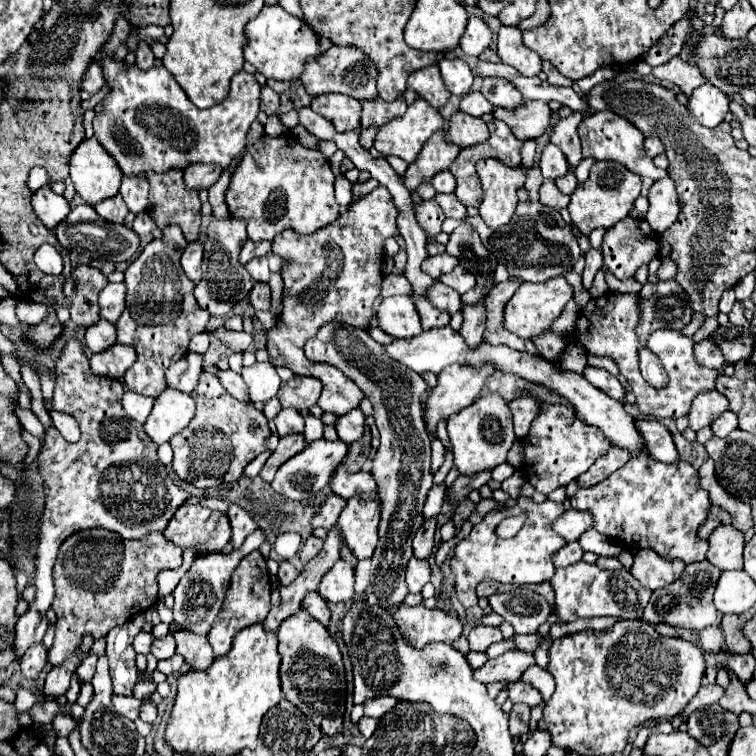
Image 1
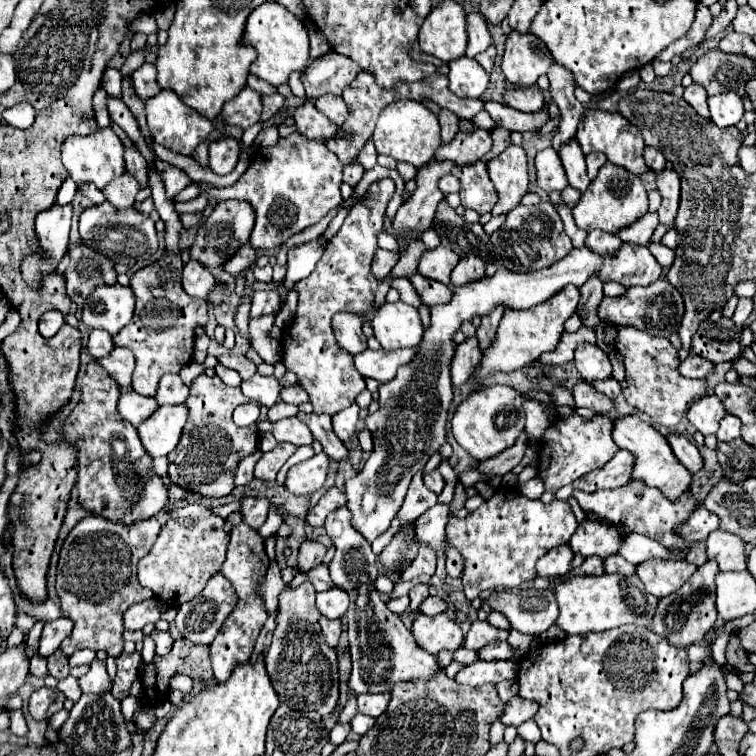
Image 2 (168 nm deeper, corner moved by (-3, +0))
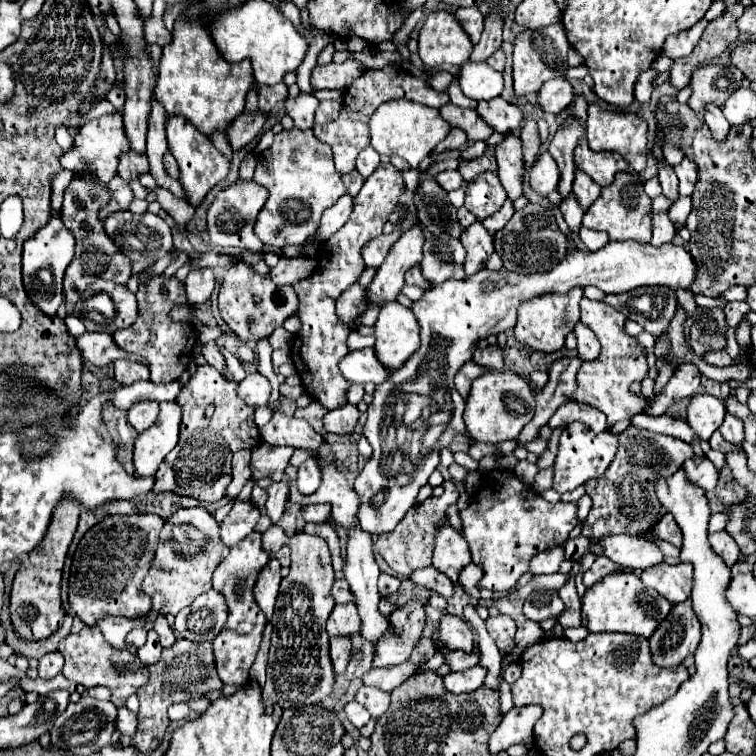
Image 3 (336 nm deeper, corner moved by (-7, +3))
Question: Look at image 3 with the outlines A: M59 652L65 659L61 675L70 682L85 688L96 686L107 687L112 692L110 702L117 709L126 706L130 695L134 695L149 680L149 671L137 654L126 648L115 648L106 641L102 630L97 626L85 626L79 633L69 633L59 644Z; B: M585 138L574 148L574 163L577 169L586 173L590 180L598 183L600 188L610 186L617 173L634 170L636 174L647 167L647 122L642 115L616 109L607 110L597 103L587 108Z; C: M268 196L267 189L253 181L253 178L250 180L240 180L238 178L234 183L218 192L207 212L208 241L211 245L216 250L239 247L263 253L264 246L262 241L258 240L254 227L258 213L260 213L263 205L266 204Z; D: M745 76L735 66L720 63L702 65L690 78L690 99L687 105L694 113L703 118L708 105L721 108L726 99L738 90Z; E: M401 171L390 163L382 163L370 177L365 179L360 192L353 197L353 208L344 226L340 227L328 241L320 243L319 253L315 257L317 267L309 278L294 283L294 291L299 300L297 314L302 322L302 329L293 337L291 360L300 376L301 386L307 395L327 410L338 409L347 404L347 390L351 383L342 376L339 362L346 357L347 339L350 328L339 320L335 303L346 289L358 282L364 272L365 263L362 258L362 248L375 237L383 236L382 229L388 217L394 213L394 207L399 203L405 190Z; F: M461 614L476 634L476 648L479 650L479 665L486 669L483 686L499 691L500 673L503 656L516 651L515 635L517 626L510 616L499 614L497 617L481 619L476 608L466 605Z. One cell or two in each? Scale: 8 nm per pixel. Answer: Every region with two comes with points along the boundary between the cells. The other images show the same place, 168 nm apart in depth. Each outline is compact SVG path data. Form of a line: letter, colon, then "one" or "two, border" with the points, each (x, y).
A: one
B: two, border (586, 138), (588, 146), (592, 150), (614, 151), (630, 168)
C: one
D: one
E: one
F: two, border (485, 621), (489, 636), (503, 655)

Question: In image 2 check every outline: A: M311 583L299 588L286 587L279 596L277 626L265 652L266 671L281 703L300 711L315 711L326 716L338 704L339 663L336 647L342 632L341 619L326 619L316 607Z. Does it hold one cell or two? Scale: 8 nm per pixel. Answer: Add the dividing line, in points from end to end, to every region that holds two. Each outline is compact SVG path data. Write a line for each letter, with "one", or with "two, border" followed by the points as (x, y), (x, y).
A: two, border (321, 615), (318, 618), (318, 622), (322, 638), (334, 649)

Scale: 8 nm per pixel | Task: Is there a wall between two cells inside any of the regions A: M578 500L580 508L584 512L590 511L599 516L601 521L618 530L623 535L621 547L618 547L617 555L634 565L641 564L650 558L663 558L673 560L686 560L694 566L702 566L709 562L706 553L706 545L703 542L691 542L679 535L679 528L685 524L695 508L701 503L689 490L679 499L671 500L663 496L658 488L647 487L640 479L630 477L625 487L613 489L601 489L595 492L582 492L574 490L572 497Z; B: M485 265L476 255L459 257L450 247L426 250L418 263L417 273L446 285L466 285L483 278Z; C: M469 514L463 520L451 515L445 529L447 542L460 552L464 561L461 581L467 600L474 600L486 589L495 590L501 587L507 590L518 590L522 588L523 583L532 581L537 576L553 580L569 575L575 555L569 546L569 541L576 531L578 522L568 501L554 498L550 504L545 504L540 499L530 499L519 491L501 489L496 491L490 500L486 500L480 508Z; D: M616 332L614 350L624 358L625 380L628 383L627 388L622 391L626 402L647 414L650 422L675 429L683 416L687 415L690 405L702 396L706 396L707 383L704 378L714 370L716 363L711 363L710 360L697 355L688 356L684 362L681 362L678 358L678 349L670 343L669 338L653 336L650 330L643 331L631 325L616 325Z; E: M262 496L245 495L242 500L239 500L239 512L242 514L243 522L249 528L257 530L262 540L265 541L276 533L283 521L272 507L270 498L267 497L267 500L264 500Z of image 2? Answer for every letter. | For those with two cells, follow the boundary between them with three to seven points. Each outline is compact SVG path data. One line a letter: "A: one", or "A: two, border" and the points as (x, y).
A: two, border (623, 536), (629, 532), (643, 534), (669, 551), (681, 550), (684, 553), (683, 559)
B: two, border (460, 257), (451, 269), (449, 275), (451, 284)
C: two, border (568, 543), (561, 543), (552, 547), (535, 563), (535, 570), (538, 575)
D: two, border (681, 362), (678, 370), (685, 377), (703, 378)
E: two, border (271, 505), (268, 508), (268, 513), (263, 523), (257, 530)

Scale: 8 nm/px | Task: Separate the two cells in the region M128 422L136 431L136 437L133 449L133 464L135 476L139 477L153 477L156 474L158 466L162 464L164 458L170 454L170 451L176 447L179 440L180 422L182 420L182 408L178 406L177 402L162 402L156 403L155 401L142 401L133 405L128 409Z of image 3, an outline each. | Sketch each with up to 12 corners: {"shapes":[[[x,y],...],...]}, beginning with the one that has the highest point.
{"shapes":[[[142,401],[128,409],[128,422],[139,433],[158,420],[159,404]],[[159,403],[134,442],[135,476],[155,476],[178,443],[182,408]]]}

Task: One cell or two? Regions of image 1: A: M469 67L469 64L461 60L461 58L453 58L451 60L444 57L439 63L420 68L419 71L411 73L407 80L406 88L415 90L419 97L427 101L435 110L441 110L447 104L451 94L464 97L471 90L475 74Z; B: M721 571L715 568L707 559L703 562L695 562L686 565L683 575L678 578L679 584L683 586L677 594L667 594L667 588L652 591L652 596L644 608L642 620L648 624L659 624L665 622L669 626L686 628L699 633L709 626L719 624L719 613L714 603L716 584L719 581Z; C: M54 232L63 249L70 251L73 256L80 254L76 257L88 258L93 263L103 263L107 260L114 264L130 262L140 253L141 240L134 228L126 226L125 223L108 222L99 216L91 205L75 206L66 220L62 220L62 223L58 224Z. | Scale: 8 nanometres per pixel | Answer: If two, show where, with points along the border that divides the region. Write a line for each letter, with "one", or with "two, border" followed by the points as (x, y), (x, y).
A: two, border (438, 63), (442, 82), (451, 93)
B: one
C: one

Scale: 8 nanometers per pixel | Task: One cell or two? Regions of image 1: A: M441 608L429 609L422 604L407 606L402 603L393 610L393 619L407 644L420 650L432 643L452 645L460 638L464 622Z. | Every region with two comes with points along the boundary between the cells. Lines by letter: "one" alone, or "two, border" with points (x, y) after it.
A: one

